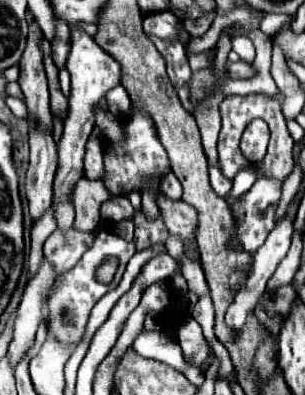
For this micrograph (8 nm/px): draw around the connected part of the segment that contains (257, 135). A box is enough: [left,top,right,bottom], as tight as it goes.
[241,118,271,162]

